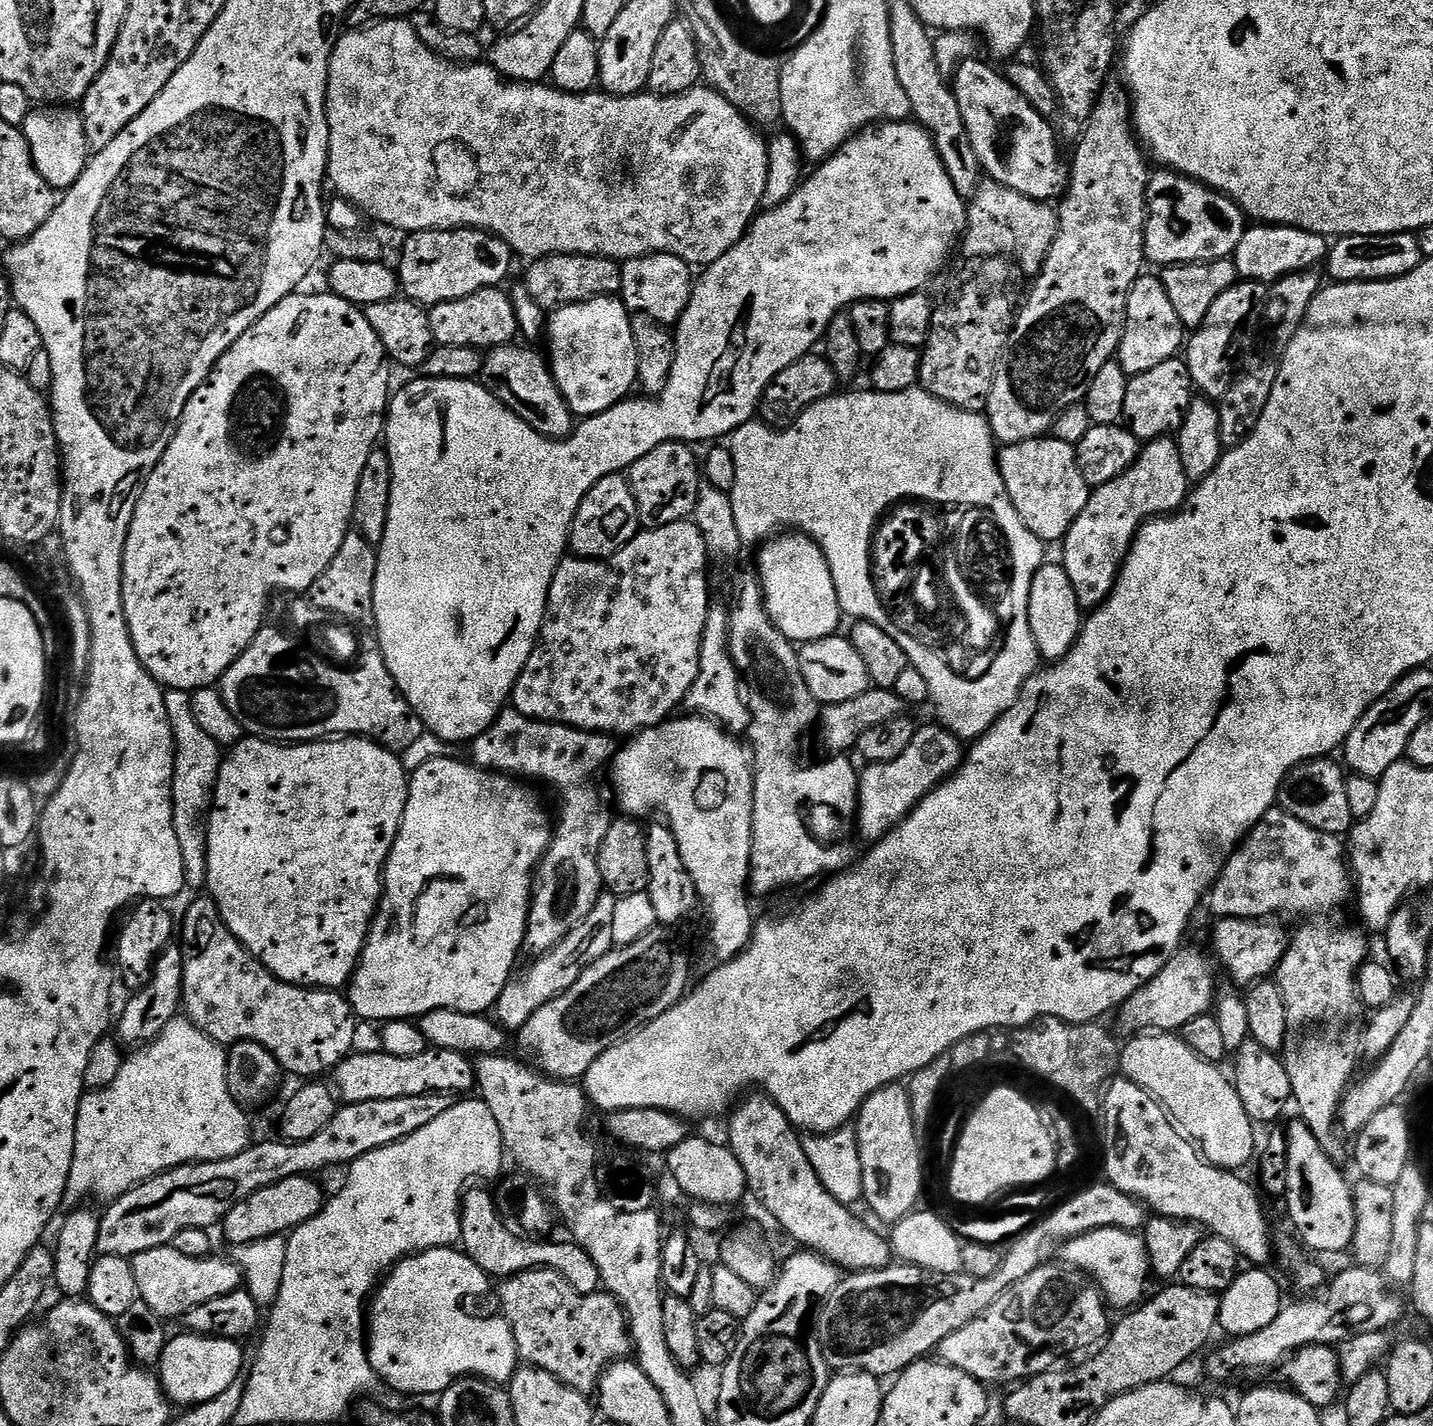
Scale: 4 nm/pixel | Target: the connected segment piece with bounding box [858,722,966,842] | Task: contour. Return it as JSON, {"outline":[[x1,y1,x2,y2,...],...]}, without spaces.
{"outline":[[933,722,917,727,914,742,906,746,906,754,902,754,894,762,868,764,860,772,860,803,858,805,858,832,868,842,875,842,903,822,931,795,940,784,956,773,966,752,960,737,955,736,947,728]]}

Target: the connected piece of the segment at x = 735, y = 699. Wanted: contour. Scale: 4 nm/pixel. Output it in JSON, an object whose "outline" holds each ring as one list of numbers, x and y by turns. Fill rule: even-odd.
{"outline":[[713,603,708,609,706,630,699,658,698,678,688,691,684,706,687,711,721,722,733,734,747,733,752,721,751,712,742,689,742,678,729,653,729,609]]}

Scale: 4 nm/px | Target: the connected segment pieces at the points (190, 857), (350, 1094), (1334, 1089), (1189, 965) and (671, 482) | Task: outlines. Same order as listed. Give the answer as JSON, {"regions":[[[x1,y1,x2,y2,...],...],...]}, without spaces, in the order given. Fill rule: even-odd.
{"regions":[[[168,690,164,693,164,701,176,743,176,773,172,783,172,805,174,830,178,834,178,846,182,846,184,883,189,889,203,889,208,883,206,813,212,807,216,779,222,763,222,749,214,742,214,738,210,738,210,734,206,734,198,727,189,693]],[[437,1048,418,1054,418,1058,394,1058,384,1051,366,1056,349,1056,334,1069,335,1087,344,1104,378,1102,382,1098,410,1098,414,1094,447,1092,468,1094,476,1088,476,1070,473,1061,463,1052]],[[1277,806,1269,810,1240,841,1206,897,1206,904,1212,907,1213,917,1216,918,1267,920,1282,918,1278,916,1301,916,1302,919,1308,920,1296,933,1291,933,1288,949,1282,962,1276,967,1274,979,1286,1002,1289,1025,1293,1029,1316,1027,1301,1038,1300,1045,1296,1048,1296,1056,1287,1057,1286,1063,1294,1108,1300,1111,1297,1112,1299,1119,1304,1120,1306,1126,1310,1126,1310,1134,1318,1138,1318,1146,1322,1146,1322,1150,1326,1150,1328,1157,1338,1165,1343,1165,1344,1159,1347,1156,1349,1159,1350,1156,1349,1145,1348,1148,1344,1145,1345,1137,1338,1127,1338,1117,1344,1094,1357,1075,1356,1063,1361,1063,1362,1060,1366,1009,1361,1004,1360,992,1356,989,1356,975,1369,959,1369,937,1359,927,1347,928,1346,925,1339,924,1332,915,1348,899,1352,900,1353,896,1354,876,1350,871,1345,841,1334,834,1314,830,1314,826,1306,826,1306,822,1298,822,1294,814]],[[1184,946,1169,958,1164,969,1153,980,1143,984,1137,992,1130,994,1130,998,1120,1005,1118,1009,1120,1028,1128,1032,1127,1034,1148,1034,1153,1030,1160,1034,1172,1034,1184,1029,1186,1022,1190,1022,1190,1018,1205,1015,1213,1004,1212,966,1198,949]],[[684,442,660,444,646,458,638,458,631,468,627,469,628,485,638,506,641,529,661,528,670,526,670,522,687,520,693,515,699,500,702,483,702,464]]]}

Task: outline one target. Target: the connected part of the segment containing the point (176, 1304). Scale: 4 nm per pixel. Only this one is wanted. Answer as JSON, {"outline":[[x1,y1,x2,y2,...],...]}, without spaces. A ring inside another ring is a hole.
{"outline":[[165,1246,133,1256,131,1262,140,1299,161,1318,182,1318,190,1310,194,1310,194,1306,202,1306,202,1302,210,1302,210,1298,222,1298,237,1291,242,1284,239,1266,228,1258,219,1260,216,1254,203,1256,200,1260,186,1258,182,1250]]}

